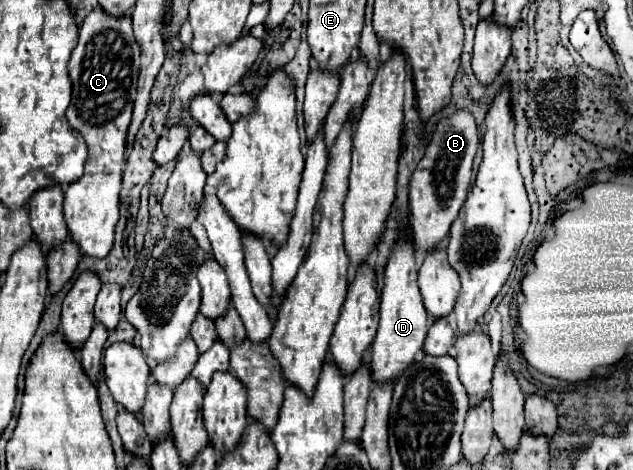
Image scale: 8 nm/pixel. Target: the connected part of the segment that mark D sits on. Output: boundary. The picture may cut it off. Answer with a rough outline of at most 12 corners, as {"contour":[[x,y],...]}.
{"contour":[[412,240],[384,270],[370,350],[376,384],[400,378],[428,332]]}

